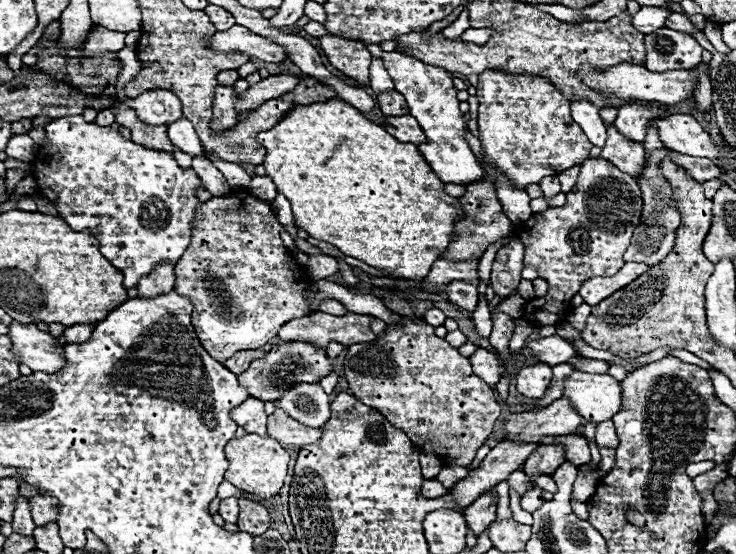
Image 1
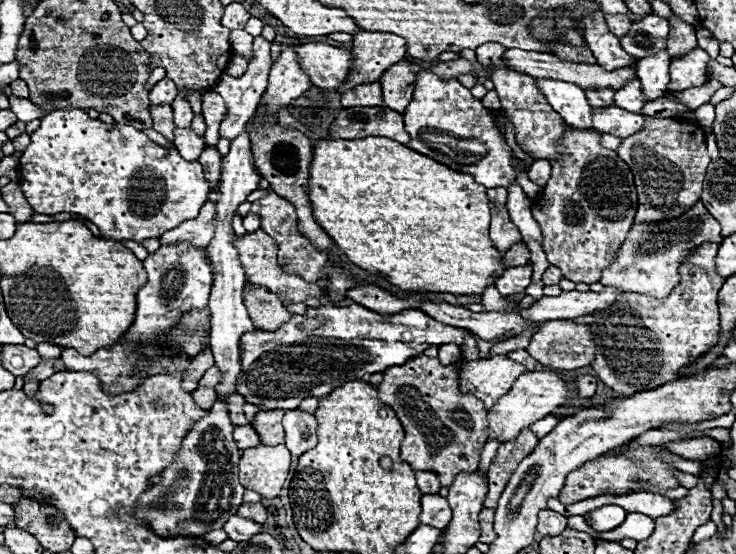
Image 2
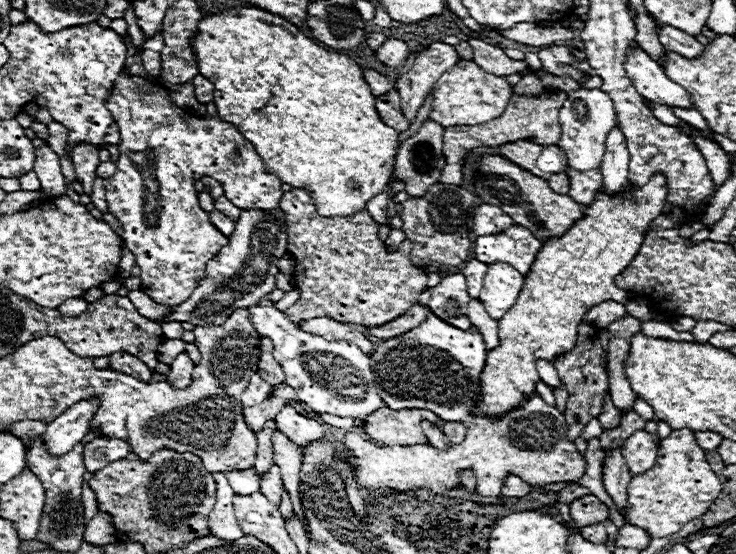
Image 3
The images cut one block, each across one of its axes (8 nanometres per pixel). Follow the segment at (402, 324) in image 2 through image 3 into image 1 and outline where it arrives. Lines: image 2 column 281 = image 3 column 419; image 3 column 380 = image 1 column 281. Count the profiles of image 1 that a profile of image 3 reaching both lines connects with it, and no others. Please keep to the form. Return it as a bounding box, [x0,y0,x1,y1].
[238,342,334,402]

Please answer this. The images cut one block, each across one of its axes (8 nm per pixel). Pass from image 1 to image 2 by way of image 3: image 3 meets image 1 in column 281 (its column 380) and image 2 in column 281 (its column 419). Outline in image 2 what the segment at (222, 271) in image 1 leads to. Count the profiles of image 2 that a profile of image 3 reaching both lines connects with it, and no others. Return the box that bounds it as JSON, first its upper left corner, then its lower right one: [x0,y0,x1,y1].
[234,230,326,302]

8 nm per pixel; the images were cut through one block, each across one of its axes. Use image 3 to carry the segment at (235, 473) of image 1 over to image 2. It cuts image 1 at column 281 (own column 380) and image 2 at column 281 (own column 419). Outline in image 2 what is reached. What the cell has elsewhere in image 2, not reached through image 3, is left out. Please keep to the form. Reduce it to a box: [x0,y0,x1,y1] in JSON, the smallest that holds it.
[240,444,290,498]

